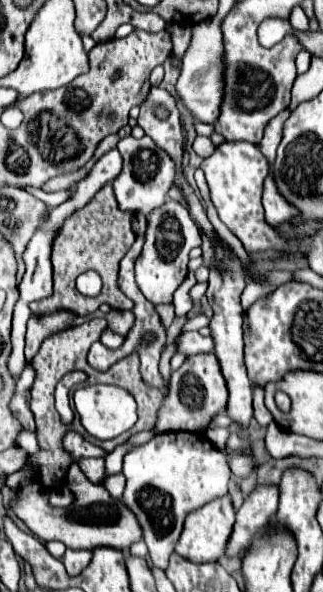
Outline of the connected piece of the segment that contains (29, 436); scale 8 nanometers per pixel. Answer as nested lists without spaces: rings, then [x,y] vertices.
[[[22,431],[22,433],[20,433],[20,439],[18,439],[18,445],[20,445],[24,451],[28,451],[30,455],[40,453],[40,445],[38,445],[38,441],[36,441],[36,431]]]

